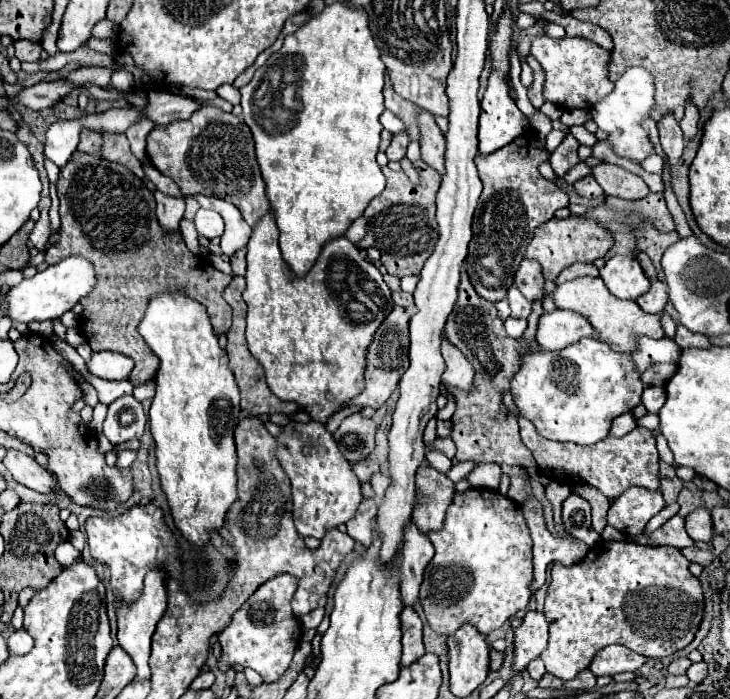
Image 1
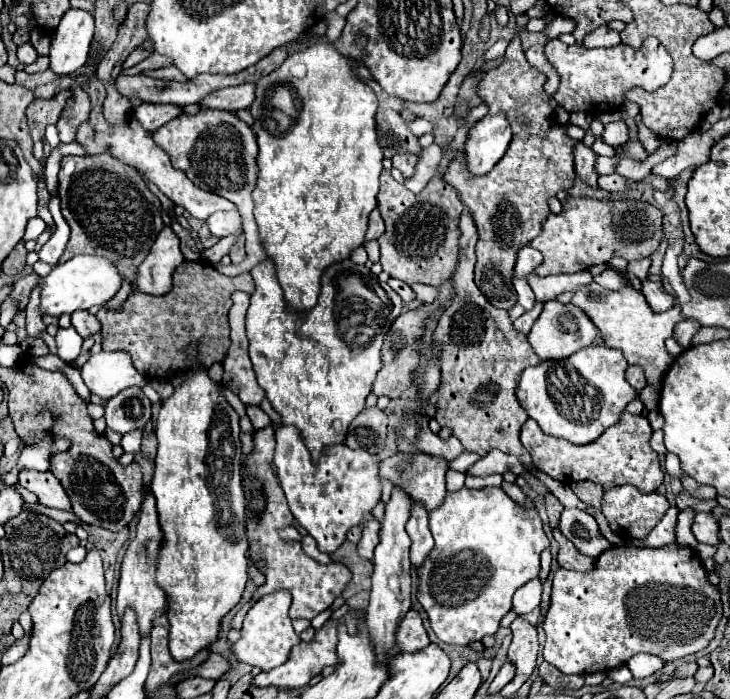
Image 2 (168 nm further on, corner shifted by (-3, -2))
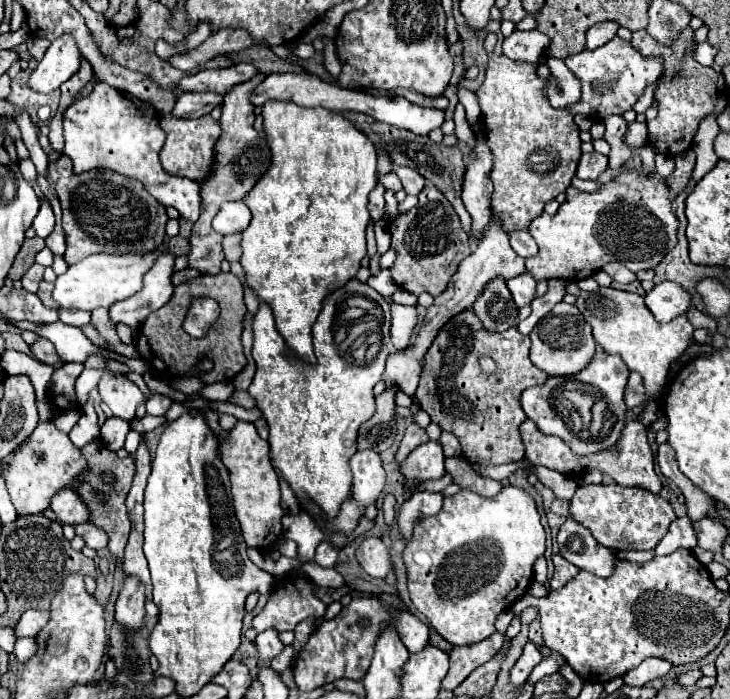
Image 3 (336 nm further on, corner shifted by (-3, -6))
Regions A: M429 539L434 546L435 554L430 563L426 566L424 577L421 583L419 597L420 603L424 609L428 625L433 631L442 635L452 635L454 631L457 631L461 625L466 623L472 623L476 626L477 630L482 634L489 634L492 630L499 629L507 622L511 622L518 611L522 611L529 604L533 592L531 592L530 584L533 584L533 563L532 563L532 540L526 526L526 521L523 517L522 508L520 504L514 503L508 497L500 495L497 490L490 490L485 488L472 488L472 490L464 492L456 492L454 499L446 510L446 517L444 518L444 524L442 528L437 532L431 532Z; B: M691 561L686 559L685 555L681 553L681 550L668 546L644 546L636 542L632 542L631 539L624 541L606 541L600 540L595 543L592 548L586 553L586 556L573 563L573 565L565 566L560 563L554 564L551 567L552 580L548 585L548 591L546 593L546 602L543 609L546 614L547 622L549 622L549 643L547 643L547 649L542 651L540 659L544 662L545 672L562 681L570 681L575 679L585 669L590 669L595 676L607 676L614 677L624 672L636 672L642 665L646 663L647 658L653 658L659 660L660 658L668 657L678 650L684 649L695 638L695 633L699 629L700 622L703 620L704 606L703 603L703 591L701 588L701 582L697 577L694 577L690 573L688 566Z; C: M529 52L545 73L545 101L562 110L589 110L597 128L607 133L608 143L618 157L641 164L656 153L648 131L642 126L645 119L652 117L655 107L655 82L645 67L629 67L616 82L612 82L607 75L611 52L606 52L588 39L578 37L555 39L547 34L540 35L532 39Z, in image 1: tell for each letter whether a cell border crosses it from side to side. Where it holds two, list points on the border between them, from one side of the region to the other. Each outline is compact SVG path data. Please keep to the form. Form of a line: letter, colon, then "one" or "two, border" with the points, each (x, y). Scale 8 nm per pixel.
A: one
B: two, border (647, 657), (627, 646), (612, 643), (603, 646), (595, 653), (588, 665), (589, 668)
C: two, border (614, 82), (613, 88), (590, 111)

